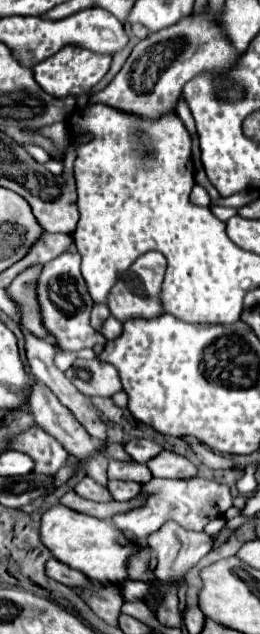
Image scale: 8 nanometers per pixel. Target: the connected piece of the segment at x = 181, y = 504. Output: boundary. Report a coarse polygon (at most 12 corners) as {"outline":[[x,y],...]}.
{"outline":[[152,478],[142,506],[112,522],[146,544],[168,520],[186,530],[232,506],[226,484]]}

